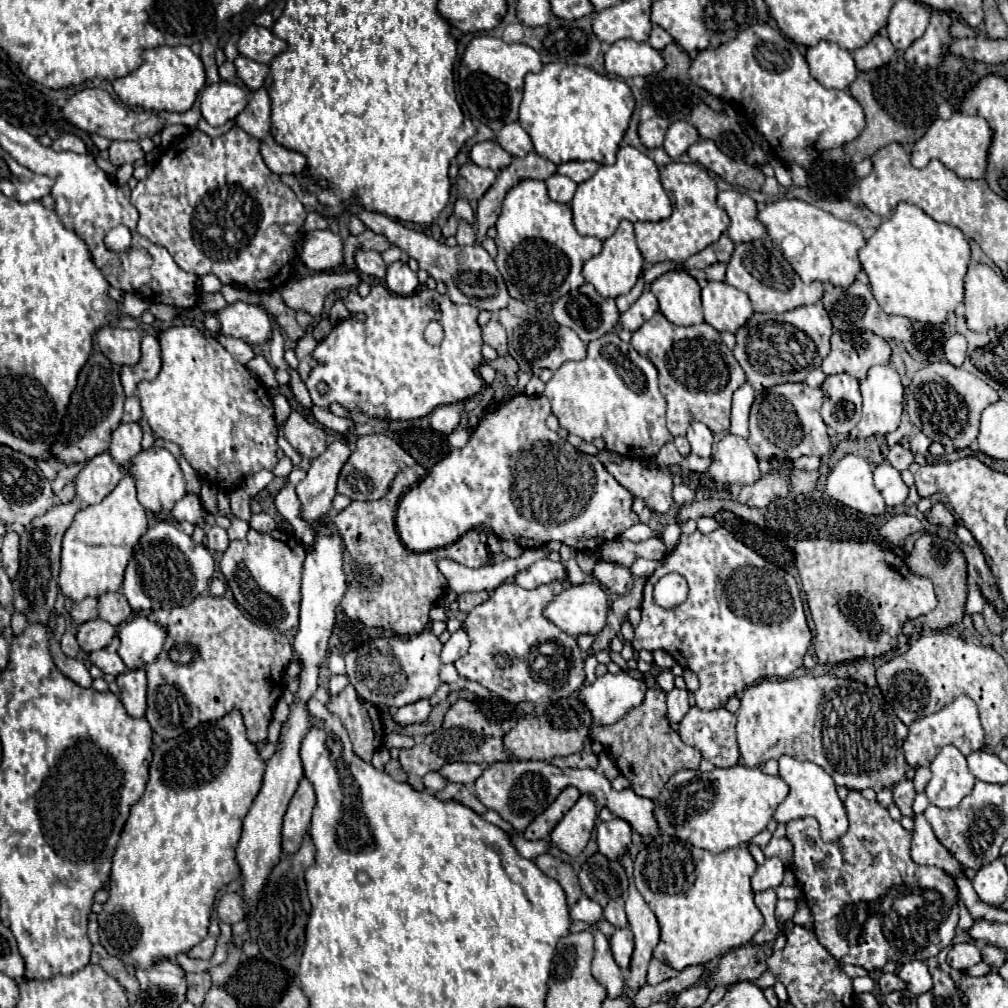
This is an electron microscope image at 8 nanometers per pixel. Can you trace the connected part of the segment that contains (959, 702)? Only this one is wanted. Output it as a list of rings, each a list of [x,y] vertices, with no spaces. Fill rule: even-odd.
[[[966,695],[956,697],[952,703],[944,705],[940,711],[936,711],[932,715],[916,719],[908,729],[910,731],[904,739],[904,755],[906,755],[906,761],[910,767],[928,767],[932,757],[944,745],[956,745],[962,755],[970,755],[972,751],[978,751],[984,747],[984,731],[980,725],[976,703],[972,699],[968,699]]]

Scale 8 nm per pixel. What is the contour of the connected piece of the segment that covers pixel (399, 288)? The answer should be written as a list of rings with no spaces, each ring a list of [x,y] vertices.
[[[392,263],[386,271],[386,285],[398,295],[410,295],[418,289],[418,277],[406,263]]]

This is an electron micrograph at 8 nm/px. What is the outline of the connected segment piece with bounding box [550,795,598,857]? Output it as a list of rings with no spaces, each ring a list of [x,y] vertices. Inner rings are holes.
[[[582,795],[576,801],[576,805],[564,815],[564,819],[556,825],[556,829],[550,833],[550,841],[568,855],[578,857],[592,837],[596,819],[598,819],[596,803],[588,795]]]

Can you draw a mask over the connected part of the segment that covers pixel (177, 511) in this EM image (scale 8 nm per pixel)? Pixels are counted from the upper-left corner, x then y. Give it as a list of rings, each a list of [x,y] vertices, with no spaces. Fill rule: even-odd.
[[[186,495],[182,497],[172,511],[158,511],[156,513],[158,521],[188,521],[188,523],[204,523],[204,511],[202,511],[202,503],[196,495]]]

